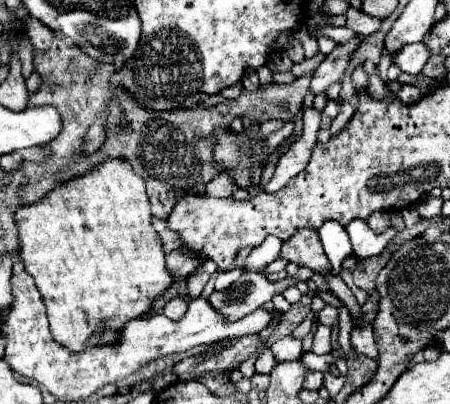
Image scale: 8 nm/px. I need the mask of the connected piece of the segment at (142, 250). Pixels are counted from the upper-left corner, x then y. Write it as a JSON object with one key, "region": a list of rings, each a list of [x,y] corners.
{"region":[[[106,159],[88,175],[58,185],[42,201],[20,207],[16,211],[16,225],[22,241],[20,259],[42,293],[48,309],[50,333],[54,341],[68,351],[80,353],[86,349],[88,339],[100,329],[104,333],[98,343],[114,343],[128,321],[148,317],[152,301],[174,281],[166,269],[166,253],[162,251],[160,237],[152,227],[152,211],[144,181],[134,175],[126,161]]]}

